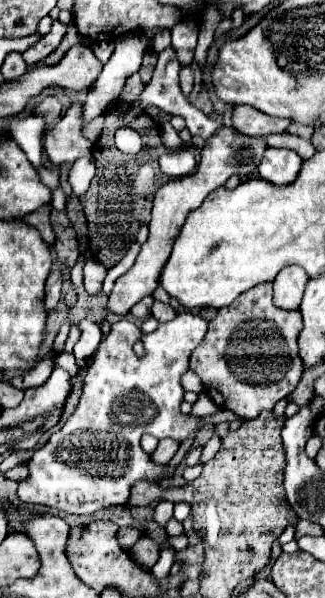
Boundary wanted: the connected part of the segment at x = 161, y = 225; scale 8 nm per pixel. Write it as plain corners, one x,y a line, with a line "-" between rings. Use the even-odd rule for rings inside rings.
221,126
219,132
215,136
211,136
207,140
205,148
201,150
201,160
199,160
197,168
187,176
169,180
165,186
161,186
155,192
153,212
151,212
151,222
149,222
149,238
143,244
141,252
135,260
135,266
115,282
113,292
109,294
109,300
105,306
109,314
125,316
125,314
129,314
131,306
137,304
143,296
153,294
153,290
157,288
157,280
163,270
163,264
171,254
175,236
179,236
179,230
181,230
187,214
193,208
199,208
201,202
205,200
205,196
209,196
213,190
221,188
229,176
237,174
241,178
247,178
249,174
257,172
257,166
261,162
265,148
267,146
265,146
263,138
243,136
243,134
235,132
235,128
231,128
231,126

